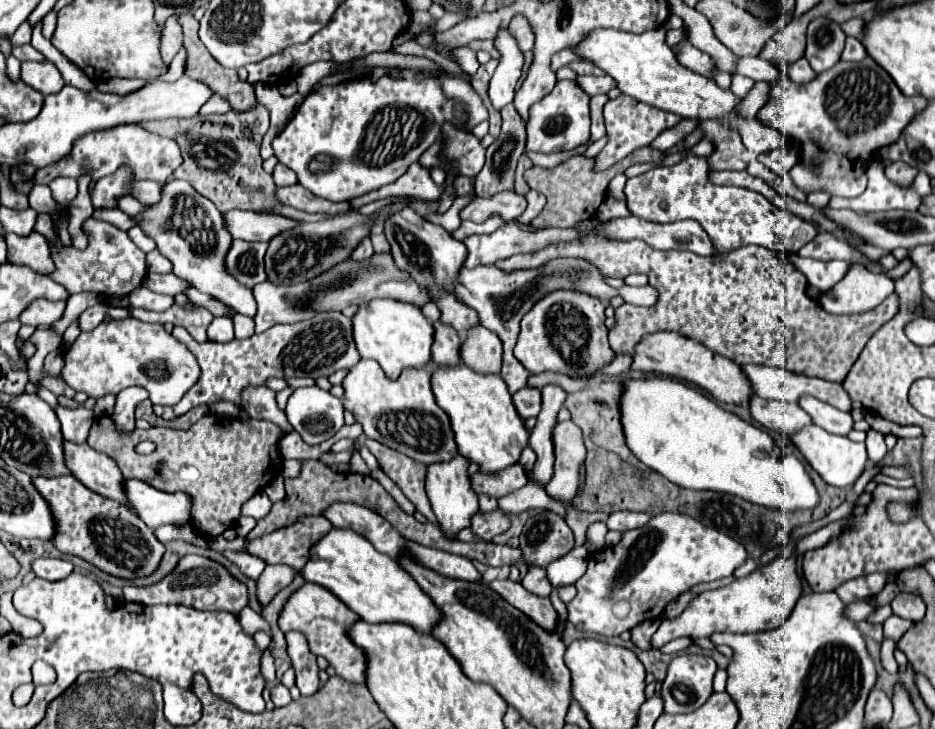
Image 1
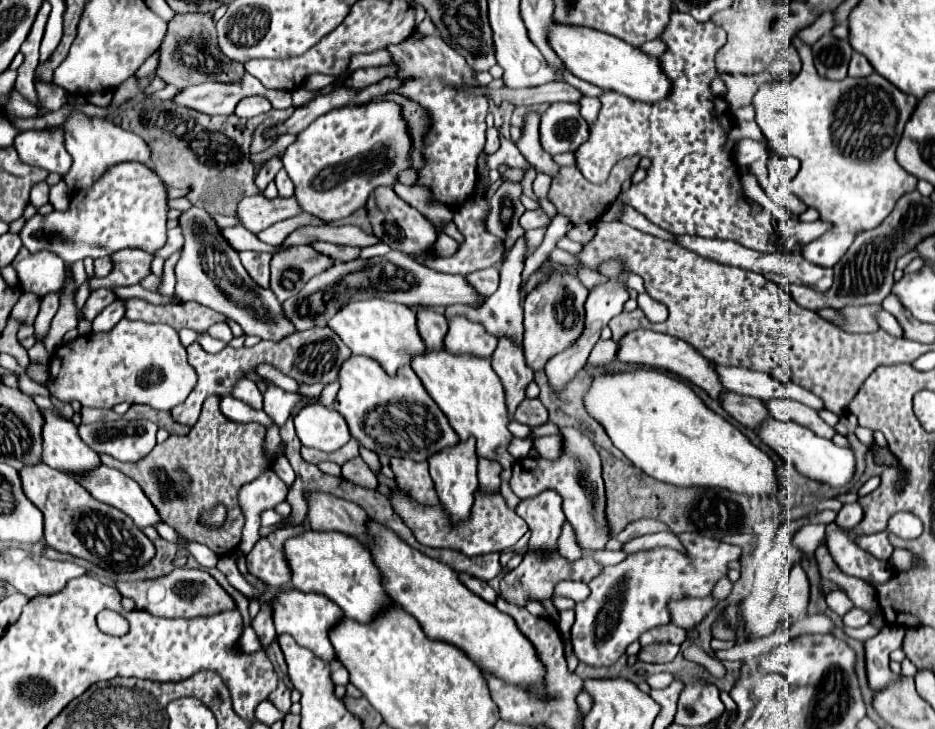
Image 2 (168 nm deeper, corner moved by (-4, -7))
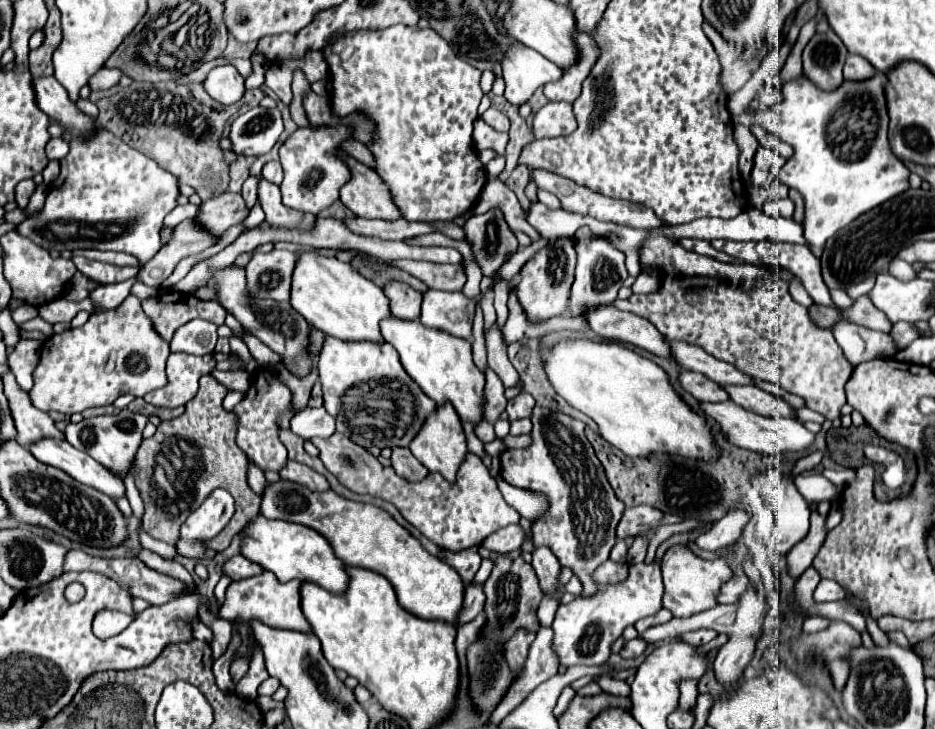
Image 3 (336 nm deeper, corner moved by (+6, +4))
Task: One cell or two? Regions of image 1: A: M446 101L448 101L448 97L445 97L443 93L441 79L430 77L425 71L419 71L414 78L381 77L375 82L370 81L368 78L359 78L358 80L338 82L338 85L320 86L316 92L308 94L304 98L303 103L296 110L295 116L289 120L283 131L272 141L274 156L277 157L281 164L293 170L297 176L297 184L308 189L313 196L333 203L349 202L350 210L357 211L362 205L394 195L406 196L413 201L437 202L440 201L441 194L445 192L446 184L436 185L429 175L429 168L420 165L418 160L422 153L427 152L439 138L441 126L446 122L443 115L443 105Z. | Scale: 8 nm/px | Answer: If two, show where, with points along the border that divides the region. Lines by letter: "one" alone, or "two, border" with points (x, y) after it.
A: two, border (417, 162), (413, 162), (394, 181), (351, 198), (348, 201)

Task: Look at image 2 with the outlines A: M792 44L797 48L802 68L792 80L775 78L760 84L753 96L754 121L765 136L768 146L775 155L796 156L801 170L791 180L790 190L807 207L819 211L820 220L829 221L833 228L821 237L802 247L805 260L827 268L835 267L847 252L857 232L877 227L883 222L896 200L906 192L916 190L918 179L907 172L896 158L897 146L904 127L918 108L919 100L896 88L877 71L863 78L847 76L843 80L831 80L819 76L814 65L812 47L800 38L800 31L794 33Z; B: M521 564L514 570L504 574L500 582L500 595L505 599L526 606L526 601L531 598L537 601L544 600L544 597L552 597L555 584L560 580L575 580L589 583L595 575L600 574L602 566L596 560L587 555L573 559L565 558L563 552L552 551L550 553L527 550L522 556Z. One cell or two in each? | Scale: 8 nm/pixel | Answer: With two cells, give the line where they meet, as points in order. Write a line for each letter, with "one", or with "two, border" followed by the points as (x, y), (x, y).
A: one
B: one

